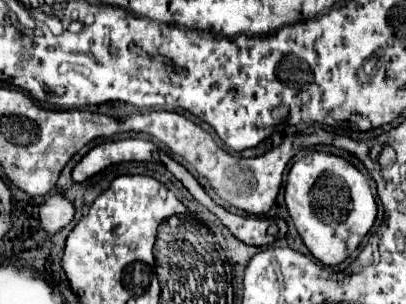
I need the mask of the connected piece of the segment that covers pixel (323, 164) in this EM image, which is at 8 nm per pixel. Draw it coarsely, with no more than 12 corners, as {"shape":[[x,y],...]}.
{"shape":[[315,150],[289,170],[285,204],[325,266],[347,260],[377,202],[345,158]]}

